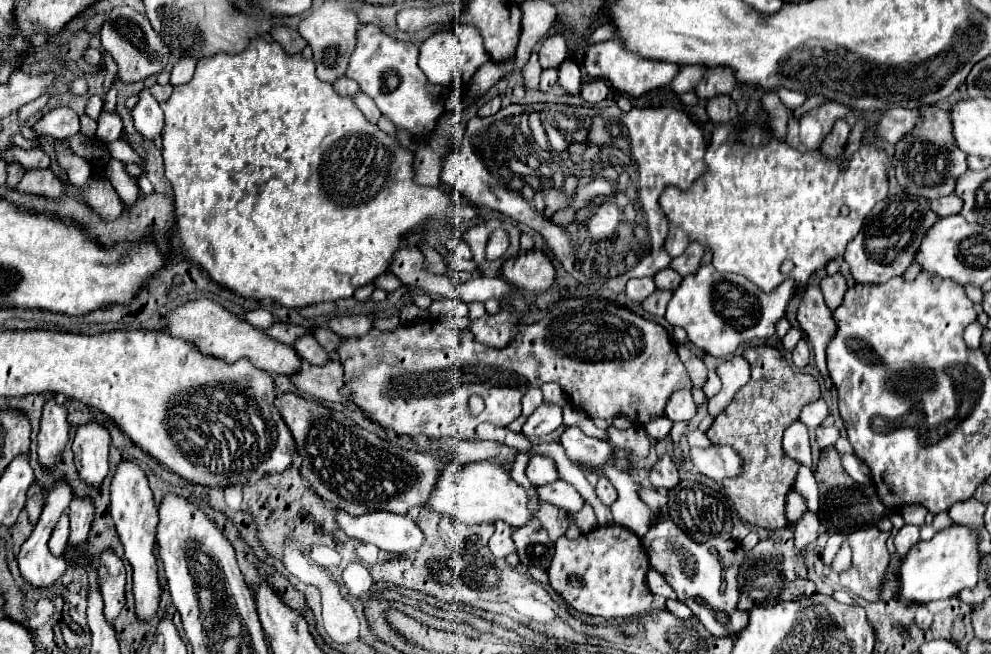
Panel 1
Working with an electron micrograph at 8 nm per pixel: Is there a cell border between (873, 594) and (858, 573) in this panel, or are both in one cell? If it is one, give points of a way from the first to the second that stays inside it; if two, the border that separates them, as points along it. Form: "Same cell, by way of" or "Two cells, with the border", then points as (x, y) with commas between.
Same cell, by way of (865, 585)

